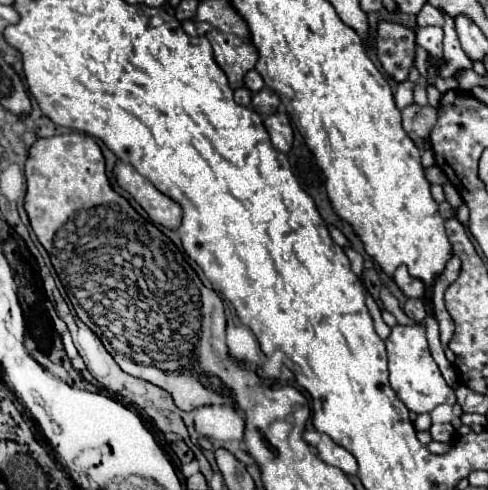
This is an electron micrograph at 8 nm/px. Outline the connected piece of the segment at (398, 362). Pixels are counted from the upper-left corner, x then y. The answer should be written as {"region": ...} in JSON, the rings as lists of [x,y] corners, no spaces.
{"region":[[[422,323],[414,325],[414,327],[396,325],[390,333],[390,337],[386,339],[386,351],[388,351],[390,385],[408,409],[412,409],[414,413],[428,413],[442,403],[456,405],[454,389],[444,381],[444,377],[440,377],[440,369],[438,369],[436,361],[432,361]]]}

